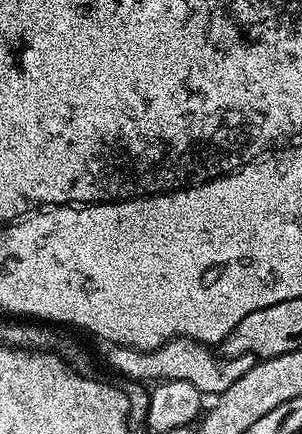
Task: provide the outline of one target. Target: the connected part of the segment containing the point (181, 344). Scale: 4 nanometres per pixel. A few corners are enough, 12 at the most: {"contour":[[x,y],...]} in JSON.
{"contour":[[197,339],[151,351],[111,348],[128,379],[190,381],[201,396],[230,389],[251,355],[215,355]]}

